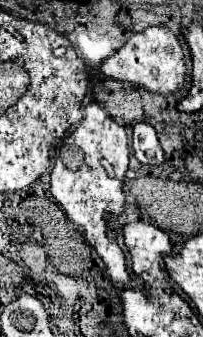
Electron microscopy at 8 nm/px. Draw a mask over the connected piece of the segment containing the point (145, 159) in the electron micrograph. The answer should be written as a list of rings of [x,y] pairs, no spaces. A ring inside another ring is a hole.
[[[138,123],[134,127],[132,147],[134,147],[134,157],[142,165],[162,165],[166,161],[166,155],[160,147],[158,135],[156,135],[154,127],[148,123]]]

